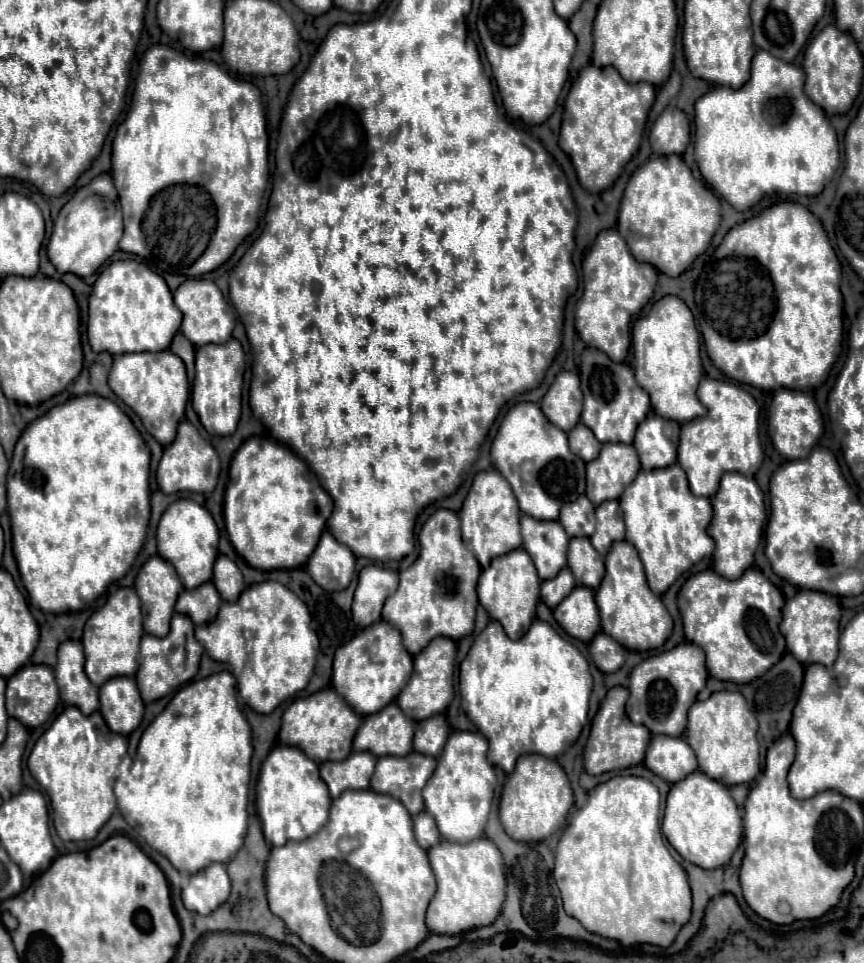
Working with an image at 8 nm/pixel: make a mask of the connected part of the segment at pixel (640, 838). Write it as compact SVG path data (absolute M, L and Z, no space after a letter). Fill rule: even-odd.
M613 777L599 783L591 793L583 809L569 821L555 849L555 869L553 877L561 891L563 907L573 915L587 931L617 939L625 945L651 943L659 947L669 947L681 925L689 921L691 915L691 889L687 883L685 869L671 857L663 843L659 829L659 791L643 777Z

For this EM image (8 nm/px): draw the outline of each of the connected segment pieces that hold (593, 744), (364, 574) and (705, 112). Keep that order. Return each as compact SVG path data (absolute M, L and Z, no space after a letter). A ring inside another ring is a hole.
M613 687L607 691L595 719L591 725L591 735L585 745L583 753L583 765L589 775L601 775L605 771L613 769L627 769L633 765L639 765L645 755L645 747L649 743L649 729L645 725L633 725L625 715L625 701L629 697L629 691L625 687ZM615 747L615 755L613 755Z
M367 565L359 571L359 585L353 599L353 621L359 627L369 627L381 619L385 599L397 589L397 571Z
M757 51L751 63L751 79L741 89L715 87L695 103L695 161L709 187L731 207L745 211L765 195L795 193L819 195L839 167L839 143L825 111L803 93L803 69Z

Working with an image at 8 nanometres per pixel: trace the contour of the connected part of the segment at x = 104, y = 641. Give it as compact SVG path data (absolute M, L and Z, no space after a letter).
M121 587L109 595L107 603L95 611L85 623L83 647L85 647L85 673L93 685L103 685L107 679L117 675L135 675L139 641L143 635L141 603L133 587Z

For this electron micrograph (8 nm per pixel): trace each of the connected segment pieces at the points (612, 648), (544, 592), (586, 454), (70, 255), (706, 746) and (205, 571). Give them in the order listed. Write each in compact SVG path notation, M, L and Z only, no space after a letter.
M603 631L597 633L589 643L589 653L601 673L617 671L623 665L623 657L625 657L625 649Z
M563 567L557 573L557 577L541 583L541 599L549 609L555 609L557 603L561 603L561 599L565 599L565 595L569 595L573 587L575 587L573 573L569 571L569 567Z
M577 423L577 427L567 433L567 437L571 451L583 461L593 461L601 451L601 443L597 443L593 431L589 431L589 427L585 427L583 423Z
M109 173L95 177L89 185L77 189L77 193L61 207L53 233L47 243L47 257L59 273L75 273L79 277L89 277L99 271L99 267L117 251L117 243L123 235L121 205L113 179Z
M717 691L689 709L687 743L697 755L699 769L725 785L751 783L759 773L757 719L739 691Z
M179 499L165 509L157 527L157 553L175 567L185 589L199 587L201 583L213 577L217 545L219 545L217 525L205 507L201 507L193 499Z

